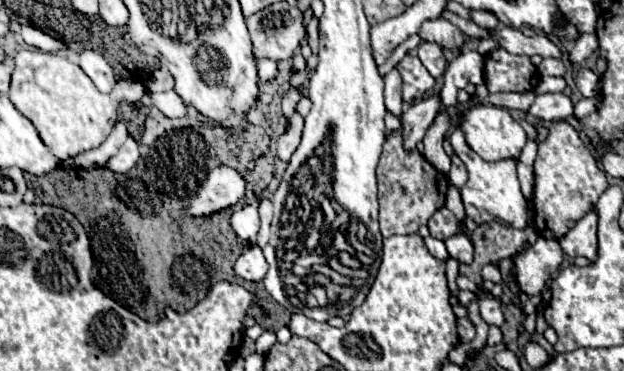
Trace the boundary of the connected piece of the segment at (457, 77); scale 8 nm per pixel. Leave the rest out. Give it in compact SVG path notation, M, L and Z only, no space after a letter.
M478 51L460 53L444 73L444 85L440 91L442 105L456 105L456 95L468 83L484 85L484 57Z

